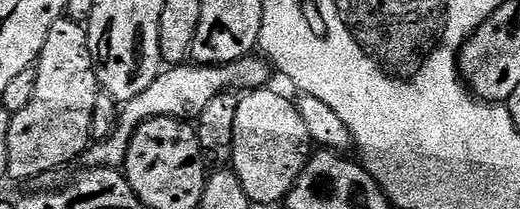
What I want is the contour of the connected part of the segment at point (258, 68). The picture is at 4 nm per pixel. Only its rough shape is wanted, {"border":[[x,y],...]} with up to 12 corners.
{"border":[[265,57],[174,64],[86,147],[87,167],[119,169],[153,118],[197,120],[208,100],[263,89]]}

